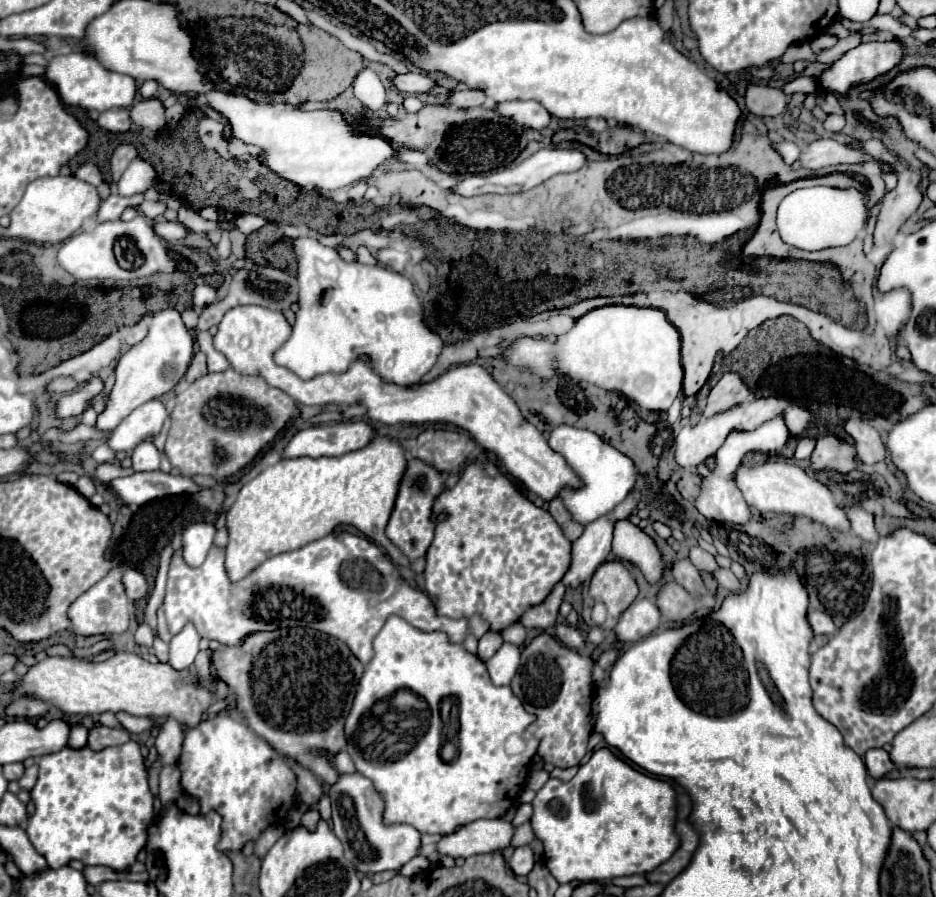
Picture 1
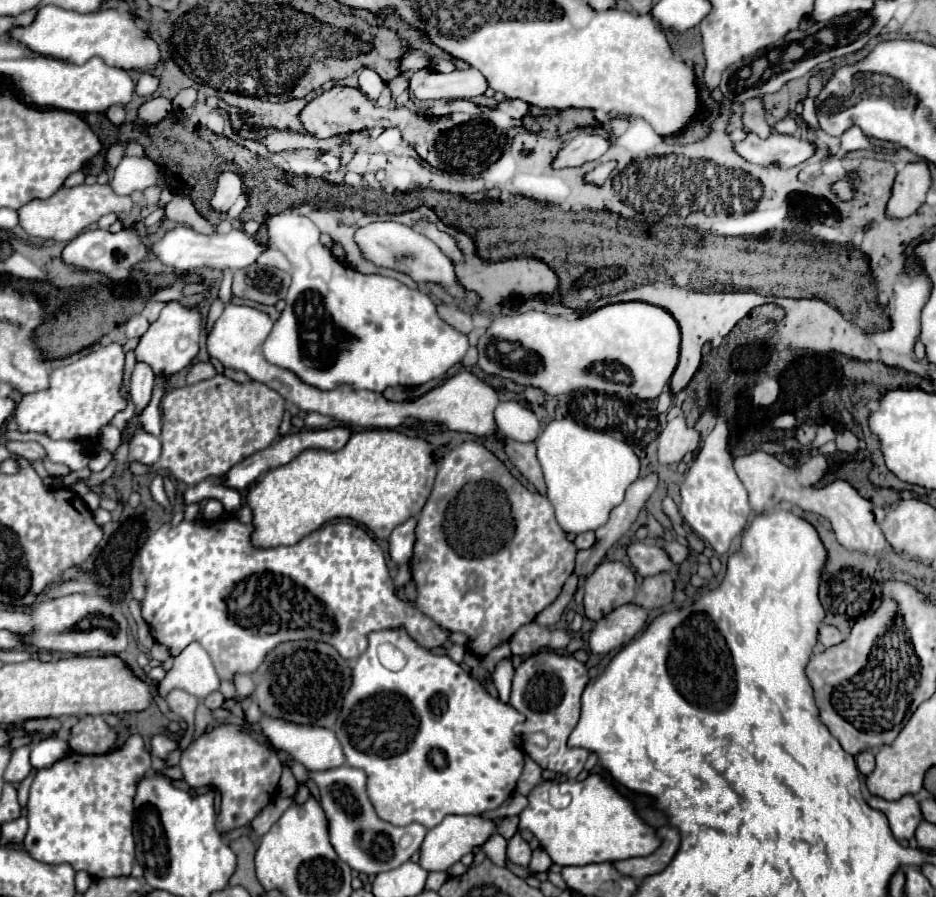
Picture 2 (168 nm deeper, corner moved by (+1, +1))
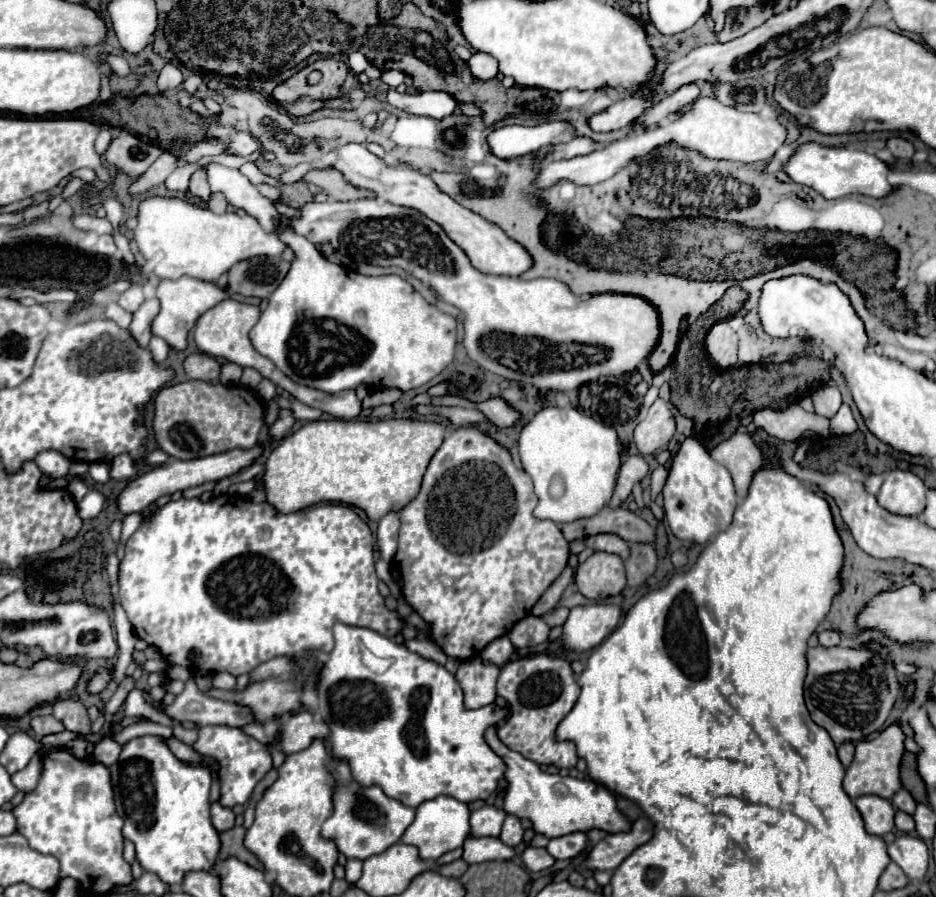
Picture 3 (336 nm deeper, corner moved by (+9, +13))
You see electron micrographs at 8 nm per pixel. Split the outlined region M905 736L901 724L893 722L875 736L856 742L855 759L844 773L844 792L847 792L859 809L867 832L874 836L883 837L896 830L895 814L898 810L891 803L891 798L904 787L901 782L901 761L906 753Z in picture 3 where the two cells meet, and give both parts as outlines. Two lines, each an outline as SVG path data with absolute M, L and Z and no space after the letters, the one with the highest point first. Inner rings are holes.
M893 722L875 736L855 743L855 759L846 767L843 780L844 792L847 792L852 800L864 795L891 799L898 790L904 787L901 782L901 761L906 753L905 736L901 724Z
M876 795L859 796L853 800L860 815L863 816L865 828L869 834L881 836L896 830L895 814L898 812L891 799Z

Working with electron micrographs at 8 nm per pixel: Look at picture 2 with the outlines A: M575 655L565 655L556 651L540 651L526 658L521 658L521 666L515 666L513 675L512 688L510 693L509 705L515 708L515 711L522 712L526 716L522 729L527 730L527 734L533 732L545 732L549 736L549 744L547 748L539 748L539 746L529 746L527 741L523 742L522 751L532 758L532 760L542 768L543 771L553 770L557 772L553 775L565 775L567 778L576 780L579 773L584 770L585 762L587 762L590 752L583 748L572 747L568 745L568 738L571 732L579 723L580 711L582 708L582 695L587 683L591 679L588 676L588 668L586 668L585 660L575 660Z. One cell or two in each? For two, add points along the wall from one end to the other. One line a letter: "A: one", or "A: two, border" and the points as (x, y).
A: one

